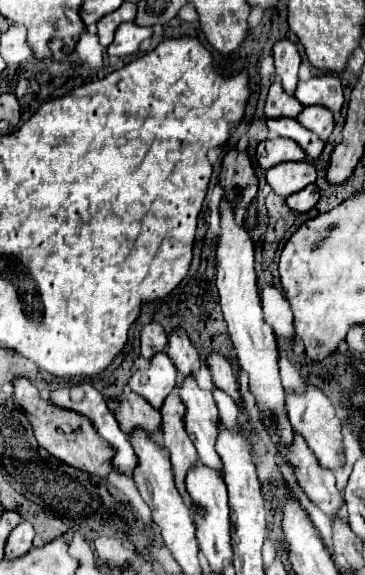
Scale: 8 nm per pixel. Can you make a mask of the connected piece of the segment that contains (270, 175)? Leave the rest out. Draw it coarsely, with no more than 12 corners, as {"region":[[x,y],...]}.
{"region":[[280,163],[266,181],[280,197],[290,197],[316,183],[316,167]]}

